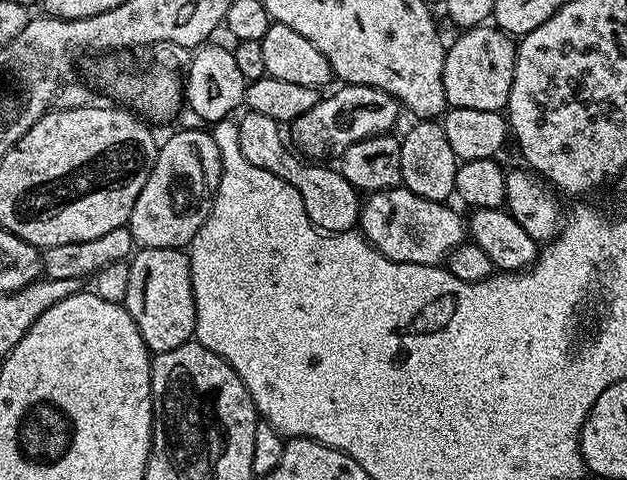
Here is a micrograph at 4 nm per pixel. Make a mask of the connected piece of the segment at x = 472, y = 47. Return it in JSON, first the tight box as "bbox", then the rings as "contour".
{"bbox":[443,24,516,111],"contour":[[[490,24],[478,25],[458,34],[455,42],[446,46],[443,54],[443,86],[448,106],[474,107],[477,111],[506,110],[509,91],[513,87],[513,67],[515,66],[516,42],[498,27]]]}

